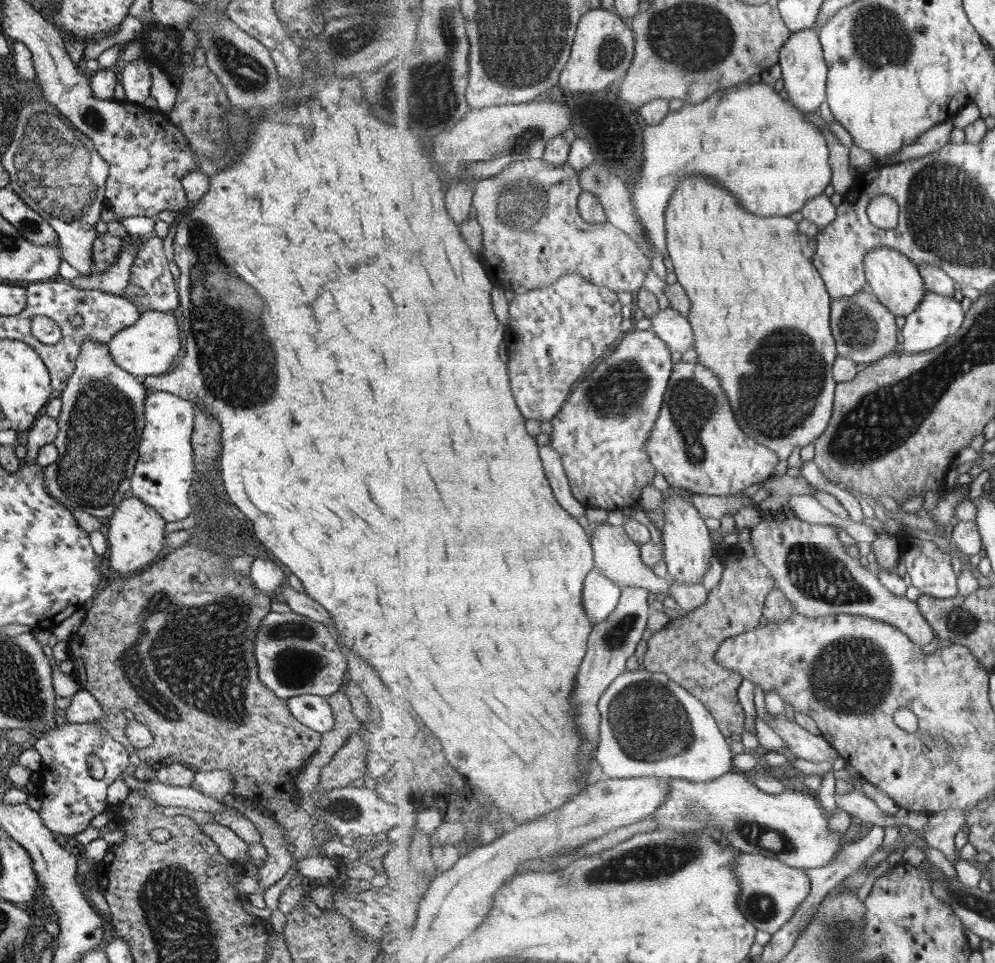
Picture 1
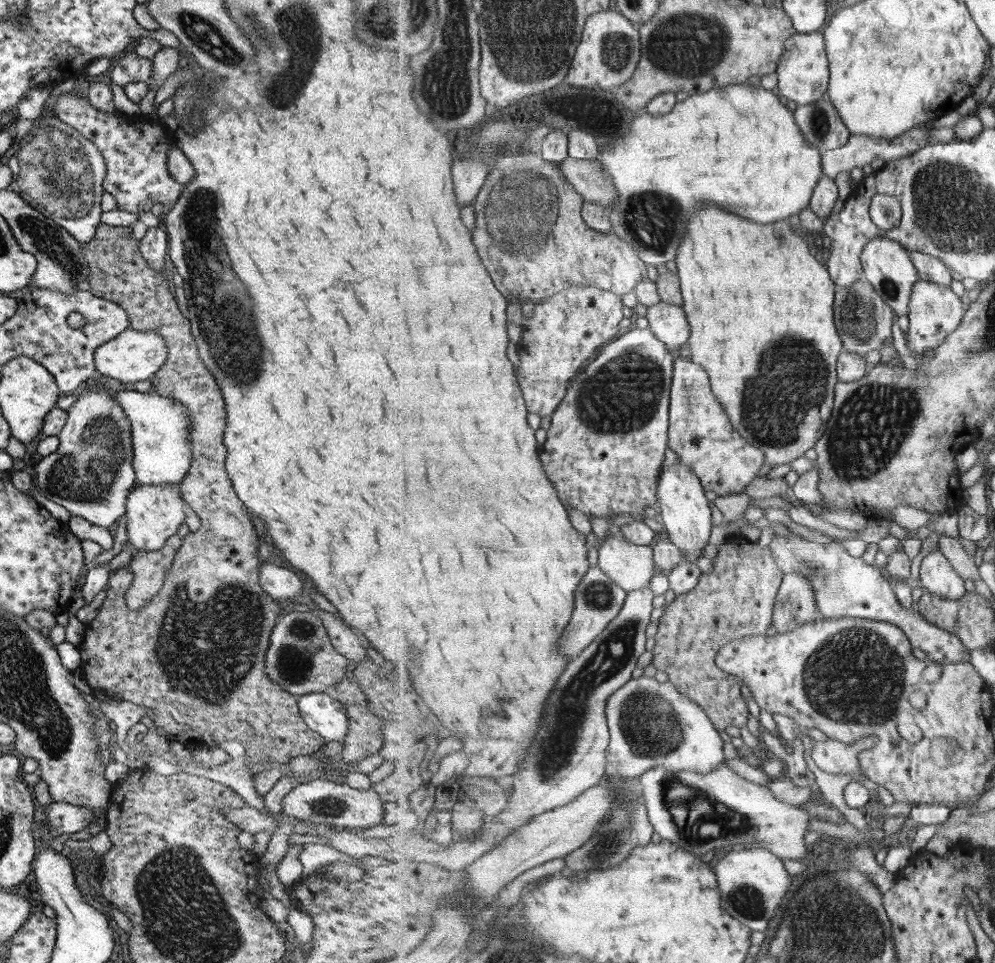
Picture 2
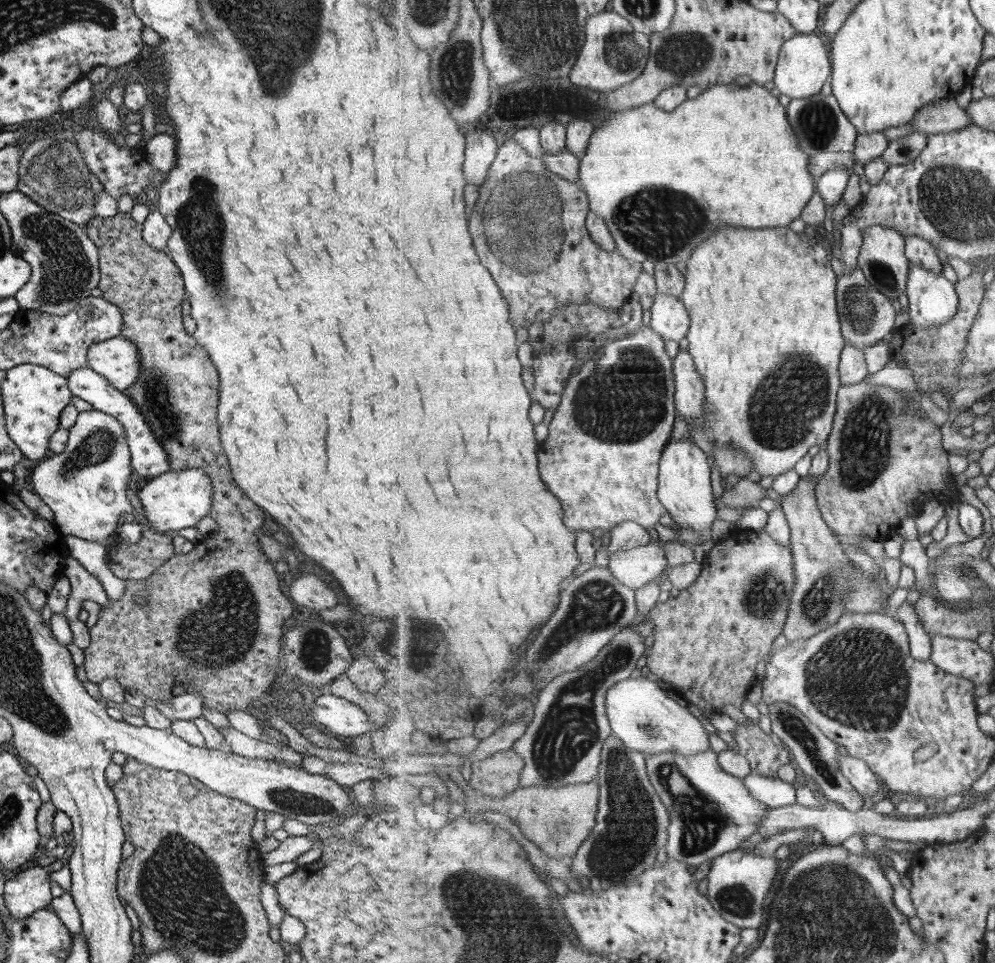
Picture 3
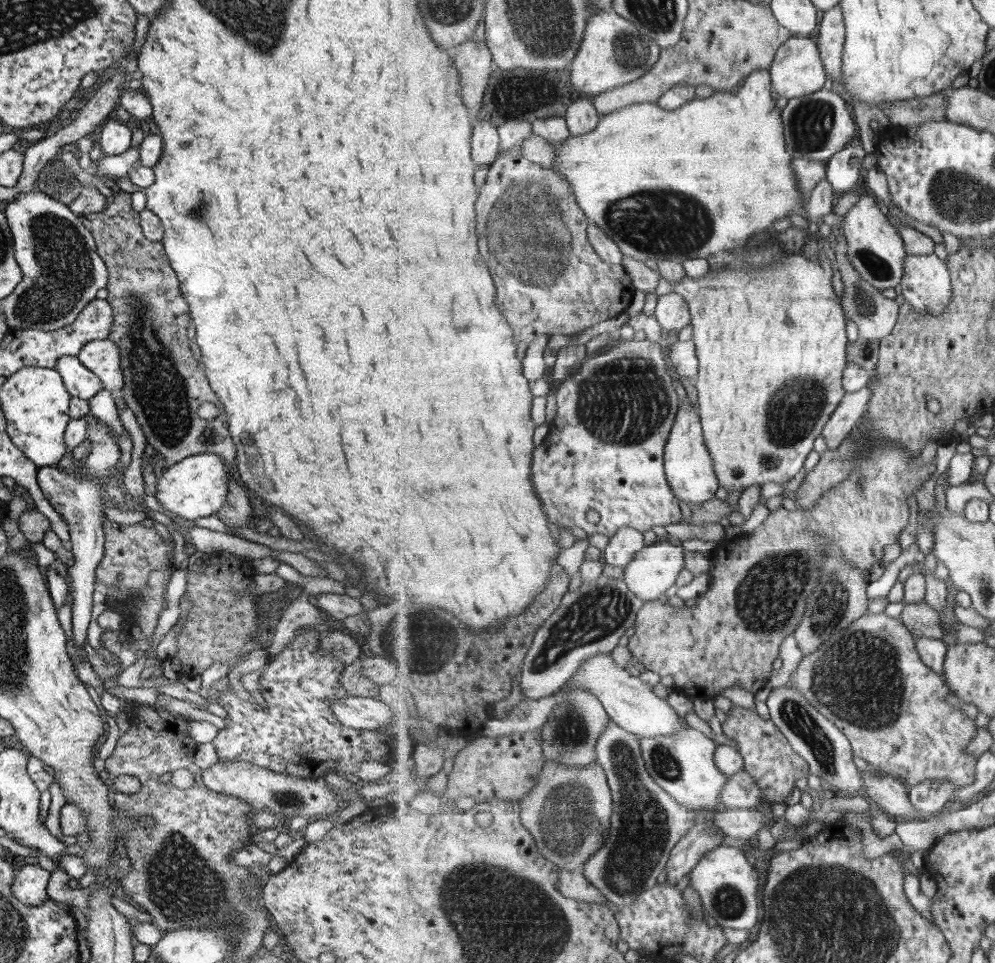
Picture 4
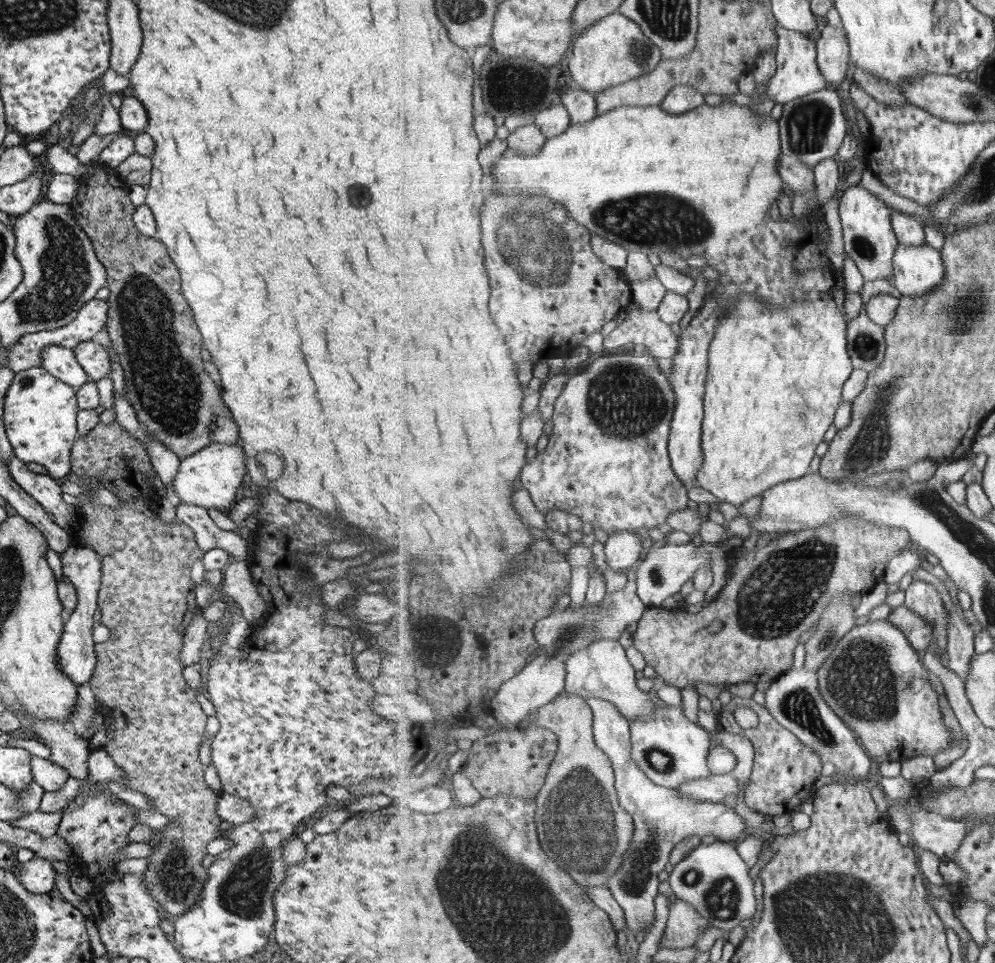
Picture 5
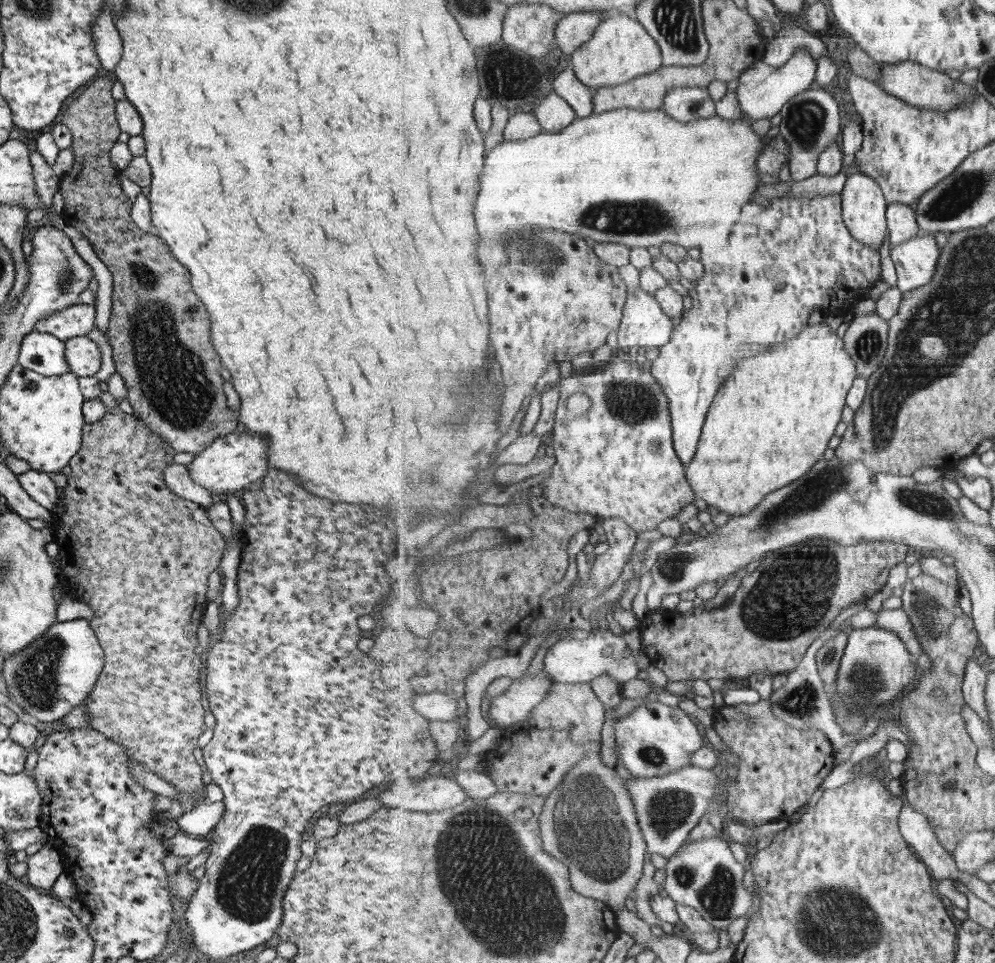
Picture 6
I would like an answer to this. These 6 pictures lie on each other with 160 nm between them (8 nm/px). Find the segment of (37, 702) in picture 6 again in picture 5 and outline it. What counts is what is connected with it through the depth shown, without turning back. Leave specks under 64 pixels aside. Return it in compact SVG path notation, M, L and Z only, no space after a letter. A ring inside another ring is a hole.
M71 541L71 544L59 556L62 576L73 585L77 600L69 619L62 624L55 651L56 664L59 671L73 682L73 685L79 686L90 680L96 663L94 642L91 639L91 625L94 624L91 616L97 608L96 594L100 585L100 558L88 546L76 541Z

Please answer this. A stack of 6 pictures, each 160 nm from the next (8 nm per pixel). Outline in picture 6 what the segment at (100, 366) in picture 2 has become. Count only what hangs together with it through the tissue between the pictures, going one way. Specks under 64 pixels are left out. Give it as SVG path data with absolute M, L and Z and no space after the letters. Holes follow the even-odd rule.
M87 336L68 338L64 342L64 359L68 371L77 377L93 376L100 367L98 346Z

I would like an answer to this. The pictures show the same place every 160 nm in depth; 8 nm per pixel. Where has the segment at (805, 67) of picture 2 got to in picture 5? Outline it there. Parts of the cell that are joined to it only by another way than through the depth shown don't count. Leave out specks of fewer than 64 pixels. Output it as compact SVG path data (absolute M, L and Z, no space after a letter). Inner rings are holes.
M779 21L776 22L776 31L779 34L778 69L766 86L766 98L784 105L825 89L827 79L818 65L818 44L811 42L805 33L783 28Z

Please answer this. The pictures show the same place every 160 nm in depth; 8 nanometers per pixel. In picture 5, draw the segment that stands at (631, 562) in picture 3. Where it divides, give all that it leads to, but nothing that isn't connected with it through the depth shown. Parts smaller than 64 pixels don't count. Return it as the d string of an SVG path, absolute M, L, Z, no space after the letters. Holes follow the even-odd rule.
M696 541L686 545L664 545L659 548L650 549L645 553L643 559L637 564L636 583L638 584L638 595L648 607L661 607L661 604L671 598L675 592L681 594L684 584L693 580L693 576L704 564L713 564L711 554Z

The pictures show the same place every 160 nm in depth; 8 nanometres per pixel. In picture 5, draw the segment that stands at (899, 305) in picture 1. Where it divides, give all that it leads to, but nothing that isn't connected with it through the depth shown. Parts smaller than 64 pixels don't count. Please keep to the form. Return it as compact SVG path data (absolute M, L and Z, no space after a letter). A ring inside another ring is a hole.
M855 185L844 191L840 200L840 221L844 240L844 251L861 272L864 281L887 278L895 274L893 258L900 244L892 226L893 210L883 200L871 194L867 188Z

